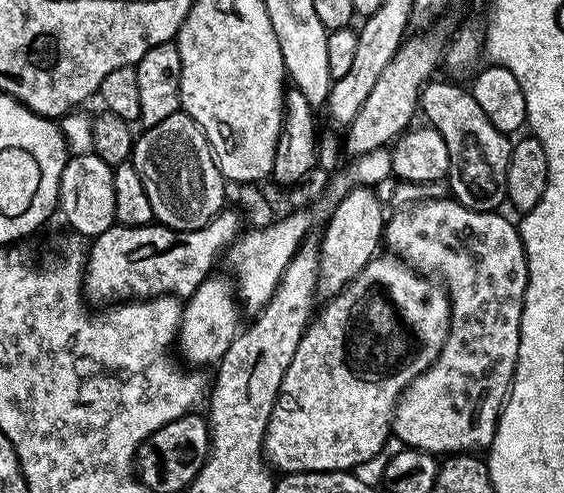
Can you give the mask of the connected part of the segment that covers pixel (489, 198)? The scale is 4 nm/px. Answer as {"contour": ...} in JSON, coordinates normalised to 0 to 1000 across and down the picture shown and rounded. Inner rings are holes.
{"contour":[[[764,164],[748,178],[745,233],[761,256],[780,270],[793,290],[798,343],[796,394],[839,428],[883,428],[888,412],[899,410],[897,369],[901,367],[901,327],[906,284],[865,237],[844,205],[839,183],[826,185],[817,166]]]}

